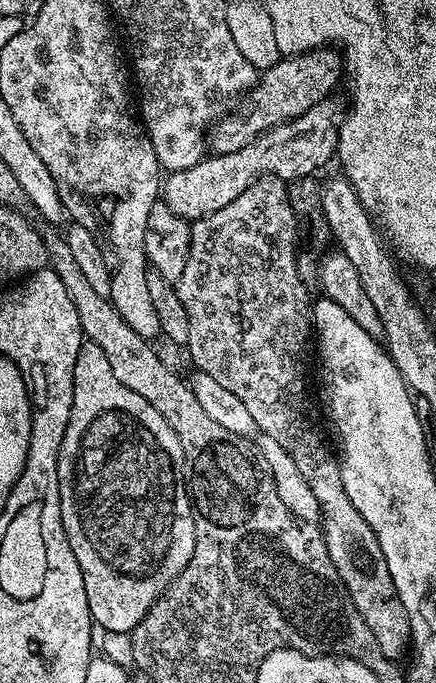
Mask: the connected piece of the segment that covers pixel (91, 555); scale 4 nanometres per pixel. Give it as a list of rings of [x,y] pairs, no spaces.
[[[85,339],[80,348],[78,362],[74,362],[74,402],[70,406],[70,422],[64,425],[66,438],[62,438],[62,450],[58,454],[58,486],[60,487],[60,505],[62,506],[62,526],[66,530],[66,538],[70,542],[70,550],[74,550],[74,558],[78,558],[78,566],[82,570],[82,582],[86,586],[86,602],[90,606],[92,623],[104,632],[120,631],[132,633],[146,618],[146,614],[154,602],[182,574],[186,562],[194,554],[196,541],[196,514],[192,510],[192,497],[188,494],[188,481],[184,471],[184,455],[182,442],[178,442],[178,434],[154,410],[142,394],[134,394],[130,386],[122,386],[118,378],[114,378],[114,370],[110,370],[110,362],[106,362],[106,354],[102,354],[93,340]]]

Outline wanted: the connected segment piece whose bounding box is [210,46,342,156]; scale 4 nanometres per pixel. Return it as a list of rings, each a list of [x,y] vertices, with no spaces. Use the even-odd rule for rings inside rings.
[[[332,46],[281,58],[273,68],[263,69],[262,79],[254,89],[256,101],[246,105],[241,112],[229,111],[226,118],[221,119],[211,129],[211,151],[221,156],[234,150],[242,150],[242,146],[254,142],[254,138],[258,138],[266,130],[306,114],[310,106],[318,106],[318,102],[327,100],[333,95],[332,87],[339,82],[340,76],[342,80],[342,56]]]

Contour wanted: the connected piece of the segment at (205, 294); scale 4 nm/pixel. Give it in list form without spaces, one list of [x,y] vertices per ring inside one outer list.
[[[263,176],[261,180],[254,181],[249,188],[242,190],[242,194],[238,194],[238,198],[234,198],[234,202],[230,202],[230,206],[222,206],[222,210],[218,210],[192,224],[190,258],[186,258],[186,270],[182,270],[182,278],[178,278],[174,282],[178,298],[181,299],[182,305],[186,308],[186,314],[189,315],[189,340],[186,351],[192,355],[193,362],[197,364],[195,367],[199,371],[210,374],[210,378],[216,379],[221,386],[226,386],[226,390],[231,390],[244,403],[246,410],[250,410],[250,418],[254,418],[257,429],[274,438],[275,442],[278,442],[278,445],[282,446],[283,450],[286,450],[286,453],[294,460],[299,473],[302,474],[320,503],[324,541],[328,547],[330,562],[334,562],[334,570],[338,570],[358,614],[362,614],[362,622],[366,622],[366,626],[370,626],[370,634],[374,634],[374,639],[377,640],[382,654],[386,654],[386,658],[400,662],[403,661],[403,656],[405,659],[409,655],[412,646],[412,627],[410,626],[410,618],[406,614],[406,606],[402,606],[402,598],[398,598],[394,578],[390,578],[390,570],[386,566],[386,558],[382,554],[382,546],[378,546],[378,538],[374,534],[374,530],[370,530],[366,518],[362,518],[362,514],[358,514],[358,510],[354,510],[354,502],[350,502],[350,494],[346,494],[346,486],[342,486],[342,474],[340,473],[340,461],[337,453],[333,449],[331,452],[327,442],[324,441],[323,434],[318,429],[312,428],[312,412],[308,409],[308,335],[311,337],[314,332],[312,323],[313,301],[308,300],[308,288],[304,285],[303,278],[300,277],[299,266],[296,265],[296,240],[298,244],[298,225],[294,218],[294,210],[290,210],[288,186],[285,181],[276,176]]]

